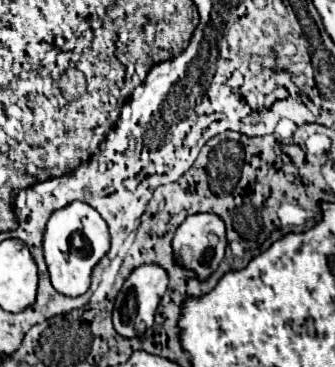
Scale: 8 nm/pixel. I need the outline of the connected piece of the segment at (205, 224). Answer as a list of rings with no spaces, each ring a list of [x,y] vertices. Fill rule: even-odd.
[[[198,212],[194,216],[188,216],[176,230],[176,236],[172,240],[174,256],[184,266],[194,270],[200,278],[208,278],[224,258],[226,248],[226,226],[220,216],[214,216],[210,212]]]

